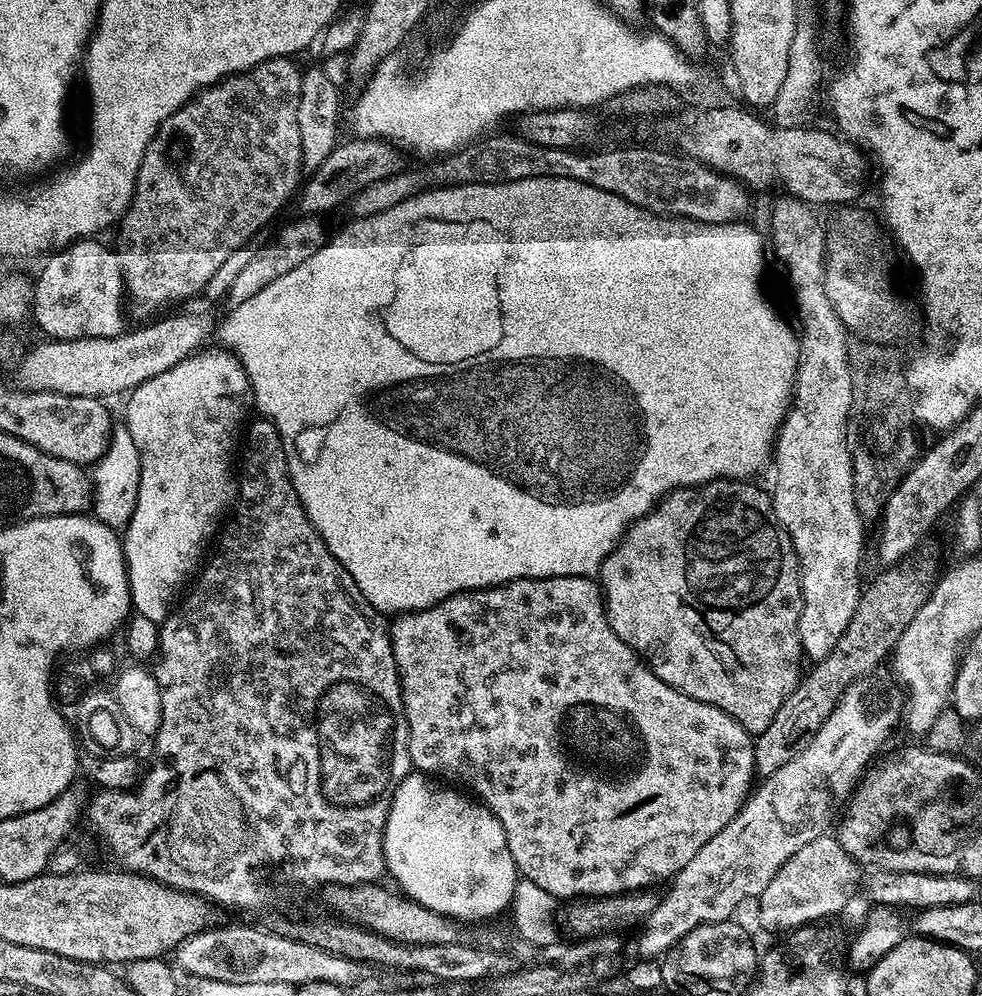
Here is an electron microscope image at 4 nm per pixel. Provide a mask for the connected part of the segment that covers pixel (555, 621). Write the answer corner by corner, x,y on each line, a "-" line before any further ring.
546,576
512,580
508,584
497,584
495,588
457,592
431,608
399,613
391,621
390,631
394,658
400,667
400,689
408,719
408,753
413,769
433,777
444,775
448,779
445,781
465,784
460,785
465,789
473,788
484,807
492,811
498,822
502,822
517,873
555,896
557,901
620,896
623,892
648,890
656,886
652,884
663,885
671,881
739,814
753,791
752,779
756,780
758,776
753,733
730,718
730,714
706,702
698,702
674,686
666,686
662,678
655,676
636,651
612,632
602,589
595,579

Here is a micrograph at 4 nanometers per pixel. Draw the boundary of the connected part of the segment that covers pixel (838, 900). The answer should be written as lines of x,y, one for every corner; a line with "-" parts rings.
829,834
810,842
786,861
762,890
758,897
761,922
768,928
788,928
787,930
824,922
827,916
842,911
847,906
848,899
858,892
862,880
860,871
861,865
853,856
846,854
835,835

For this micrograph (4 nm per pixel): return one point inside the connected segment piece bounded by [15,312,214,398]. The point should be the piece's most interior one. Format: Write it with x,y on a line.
90,366

